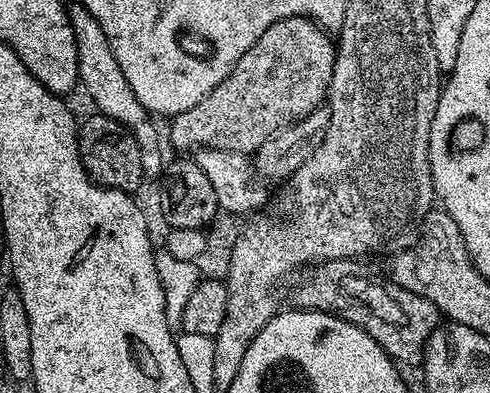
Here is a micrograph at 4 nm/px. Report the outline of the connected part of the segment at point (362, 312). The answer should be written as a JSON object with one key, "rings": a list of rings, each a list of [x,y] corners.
{"rings":[[[356,259],[326,260],[314,268],[317,269],[310,274],[309,281],[293,292],[294,309],[322,312],[359,326],[359,330],[371,334],[398,365],[420,365],[424,361],[427,342],[443,320],[440,310],[427,302],[427,298],[403,290],[392,278],[376,276]]]}

